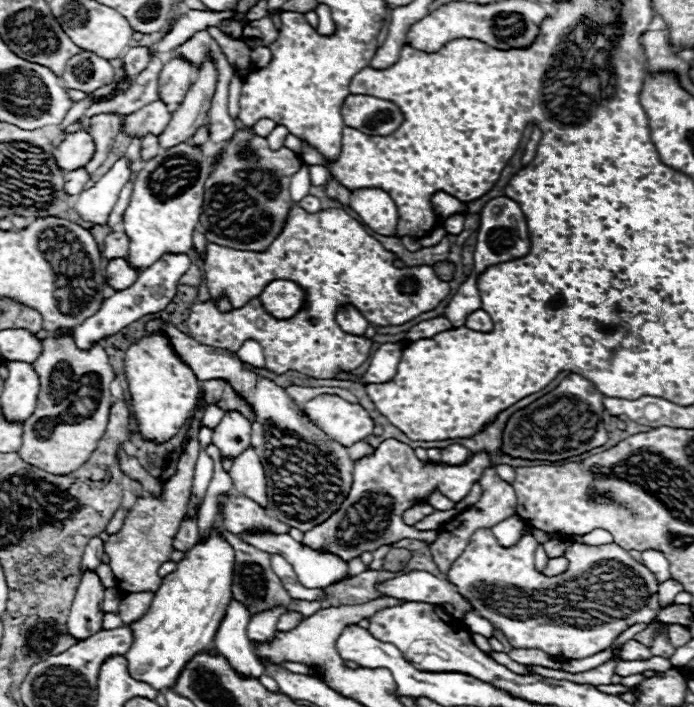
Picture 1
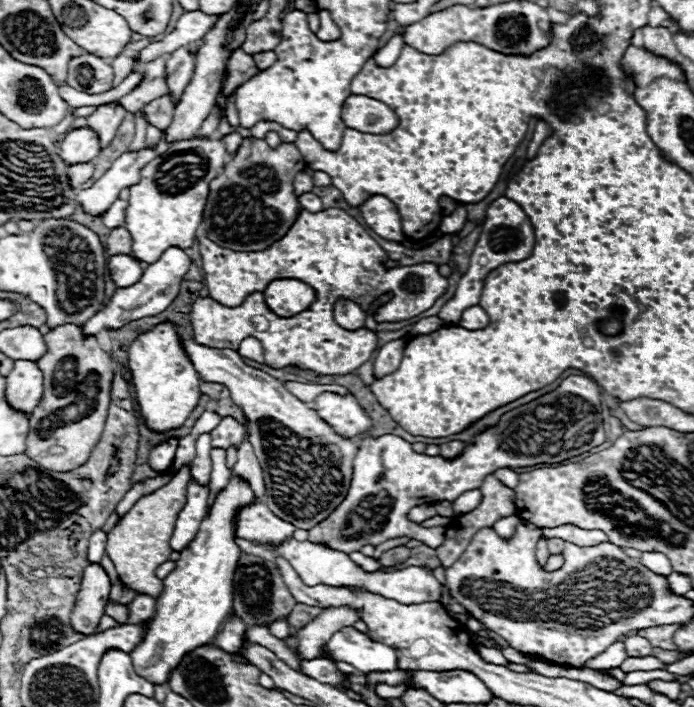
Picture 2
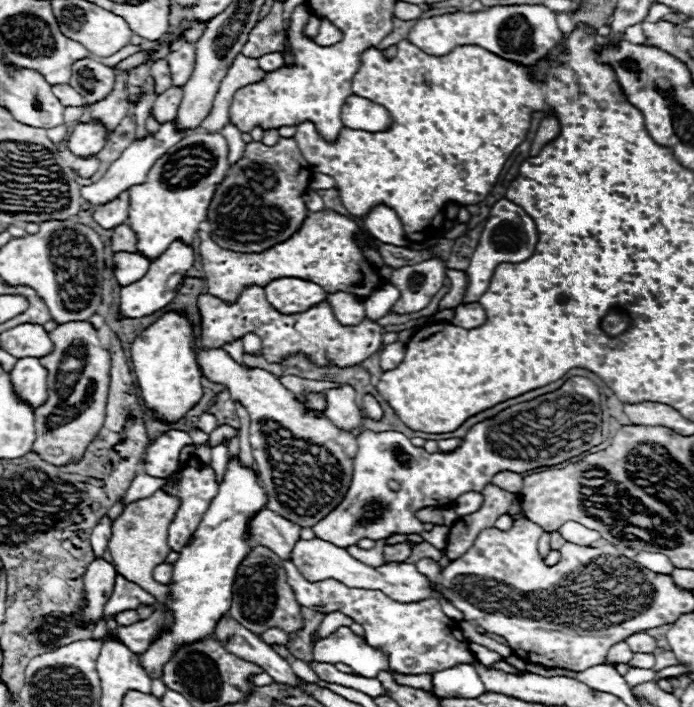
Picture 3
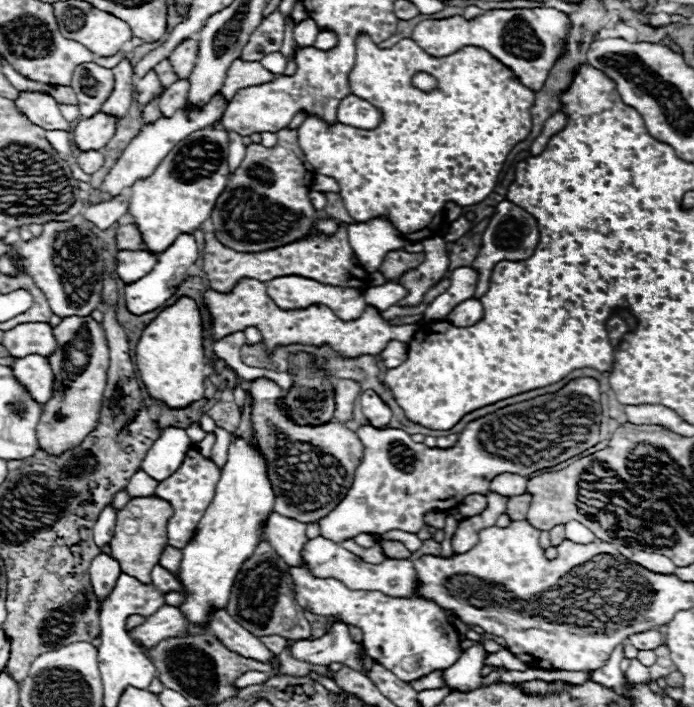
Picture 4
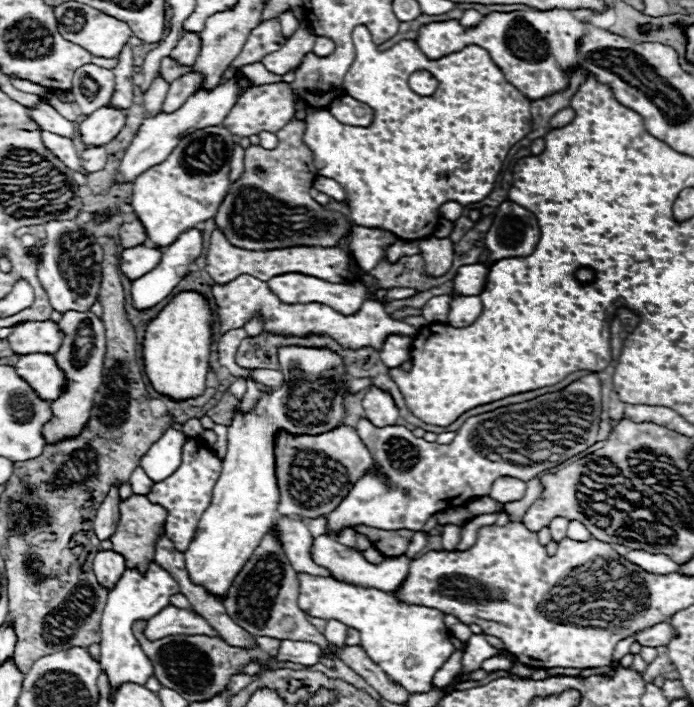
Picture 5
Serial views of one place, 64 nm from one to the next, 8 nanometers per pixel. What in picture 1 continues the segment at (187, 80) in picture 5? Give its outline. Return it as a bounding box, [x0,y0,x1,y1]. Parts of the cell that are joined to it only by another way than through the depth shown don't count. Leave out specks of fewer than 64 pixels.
[124,100,170,136]

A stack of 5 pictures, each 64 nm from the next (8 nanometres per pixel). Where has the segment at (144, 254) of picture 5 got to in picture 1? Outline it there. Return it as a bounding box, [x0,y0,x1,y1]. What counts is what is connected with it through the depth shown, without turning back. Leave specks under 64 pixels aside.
[106,258,140,290]

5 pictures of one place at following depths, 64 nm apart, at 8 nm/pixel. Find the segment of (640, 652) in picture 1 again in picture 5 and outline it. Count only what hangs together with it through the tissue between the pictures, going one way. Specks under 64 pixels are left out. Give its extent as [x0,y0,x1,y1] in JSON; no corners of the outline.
[636,622,672,646]

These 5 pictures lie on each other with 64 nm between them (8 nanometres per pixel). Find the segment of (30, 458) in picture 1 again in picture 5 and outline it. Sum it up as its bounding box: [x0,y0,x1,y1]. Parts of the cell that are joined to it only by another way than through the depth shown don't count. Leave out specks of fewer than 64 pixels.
[44,310,106,442]

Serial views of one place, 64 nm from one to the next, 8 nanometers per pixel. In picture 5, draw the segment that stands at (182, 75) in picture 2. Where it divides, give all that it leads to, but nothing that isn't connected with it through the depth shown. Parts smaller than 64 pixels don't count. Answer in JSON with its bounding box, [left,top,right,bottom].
[170,32,202,66]

